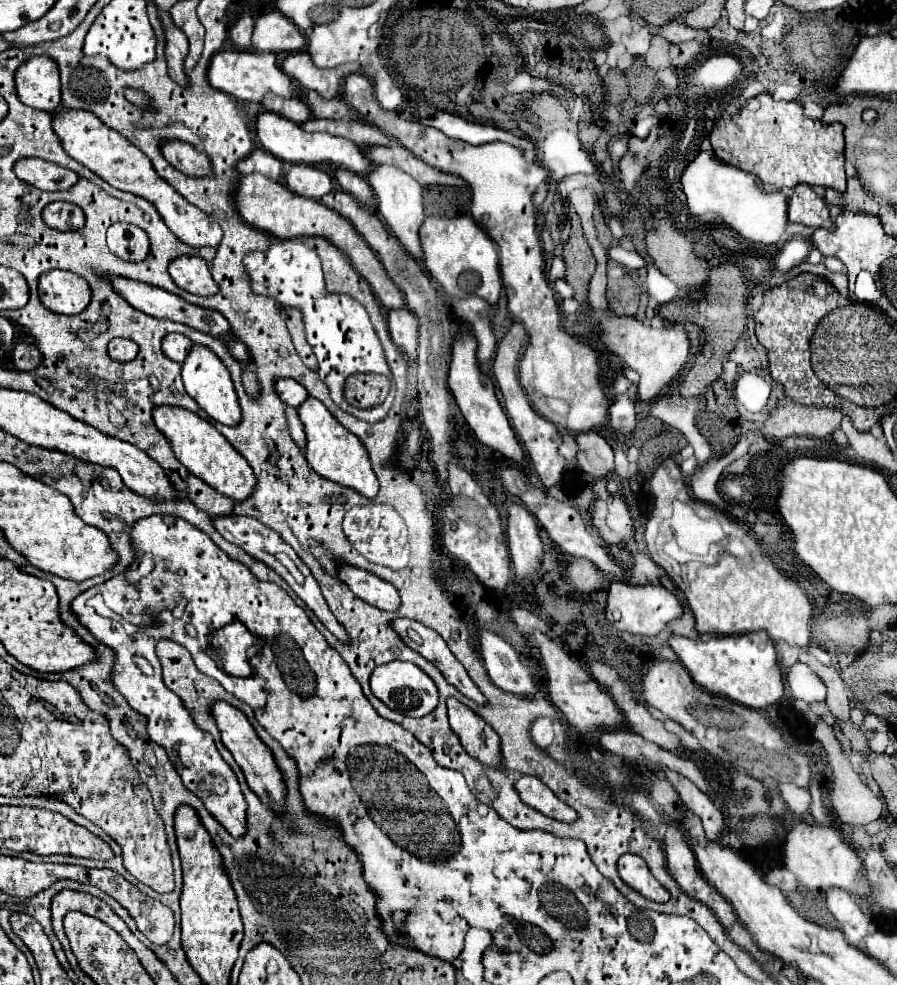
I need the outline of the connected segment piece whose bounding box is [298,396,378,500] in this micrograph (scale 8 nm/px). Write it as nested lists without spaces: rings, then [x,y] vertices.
[[[312,396],[306,398],[304,404],[300,404],[298,418],[304,424],[304,432],[306,432],[306,460],[312,466],[312,470],[316,474],[320,474],[322,478],[330,480],[330,482],[336,482],[340,486],[356,490],[358,494],[366,496],[368,500],[376,498],[376,494],[378,494],[378,480],[376,480],[376,474],[372,470],[368,452],[362,446],[362,442],[352,432],[348,432],[328,412],[328,408],[320,400],[316,400]]]

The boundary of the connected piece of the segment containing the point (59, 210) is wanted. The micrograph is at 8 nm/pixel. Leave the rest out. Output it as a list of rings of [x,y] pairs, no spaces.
[[[52,202],[42,212],[44,222],[56,230],[78,230],[84,226],[84,212],[76,204],[68,202]]]

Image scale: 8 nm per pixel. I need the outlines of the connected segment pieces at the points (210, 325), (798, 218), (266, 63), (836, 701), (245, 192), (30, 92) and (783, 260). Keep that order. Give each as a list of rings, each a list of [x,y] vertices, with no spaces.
[[[106,276],[110,280],[110,286],[114,286],[114,292],[120,294],[132,308],[148,314],[148,316],[154,316],[154,318],[164,318],[164,320],[172,320],[172,322],[180,322],[180,324],[186,324],[190,328],[196,328],[200,332],[206,332],[206,334],[214,334],[216,338],[224,338],[228,342],[228,348],[232,350],[232,356],[242,360],[242,362],[248,362],[250,356],[248,356],[248,350],[242,342],[236,342],[236,340],[228,340],[228,334],[230,334],[230,328],[228,328],[228,320],[216,312],[216,310],[206,310],[206,308],[200,308],[200,306],[194,306],[190,302],[186,302],[184,298],[168,292],[168,290],[162,290],[158,286],[152,286],[152,284],[146,284],[146,282],[136,282],[136,280],[130,280],[130,278],[124,278],[124,276]]]
[[[798,184],[788,202],[788,218],[790,222],[798,222],[812,228],[832,228],[830,210],[824,198],[820,198],[810,186]]]
[[[220,50],[210,62],[208,82],[220,92],[248,102],[260,102],[268,92],[282,98],[290,98],[294,94],[294,84],[276,64],[276,56],[252,50]]]
[[[804,652],[800,656],[802,662],[806,662],[820,678],[824,678],[824,684],[828,688],[828,696],[826,696],[826,704],[830,708],[830,714],[834,716],[836,722],[846,722],[850,720],[850,700],[848,700],[848,692],[846,692],[846,684],[842,682],[840,674],[836,668],[828,668],[824,664],[820,664],[812,654]]]
[[[248,174],[240,178],[240,186],[236,186],[236,210],[244,218],[244,222],[252,224],[254,228],[268,232],[276,238],[298,238],[298,236],[322,236],[328,242],[332,242],[338,250],[342,250],[352,266],[368,280],[374,294],[380,298],[384,308],[404,308],[404,296],[396,288],[396,284],[388,278],[382,262],[374,254],[374,250],[364,242],[364,238],[356,232],[356,228],[340,214],[330,210],[318,200],[312,198],[300,198],[298,194],[292,194],[282,182],[272,182],[270,178],[264,178],[262,174]]]
[[[32,56],[16,70],[16,90],[24,104],[54,112],[60,104],[58,64],[48,56]]]
[[[800,237],[786,241],[775,257],[775,267],[781,272],[788,272],[807,259],[812,249],[811,243]]]

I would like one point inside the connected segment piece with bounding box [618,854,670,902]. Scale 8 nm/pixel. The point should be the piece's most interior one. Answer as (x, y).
(632, 869)

